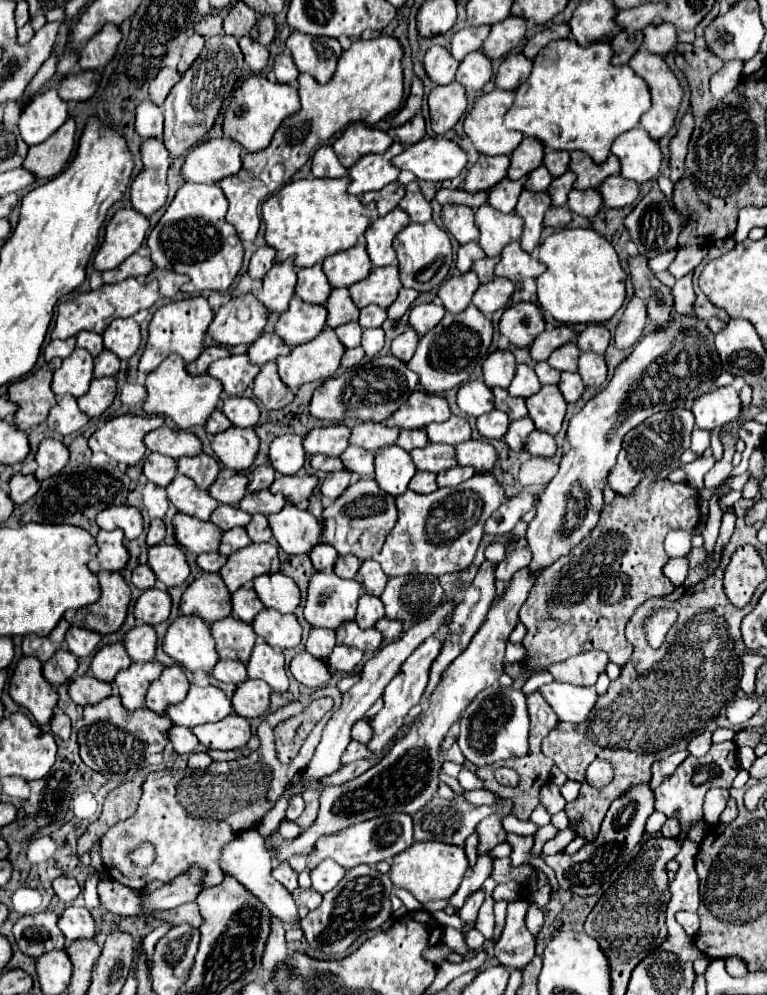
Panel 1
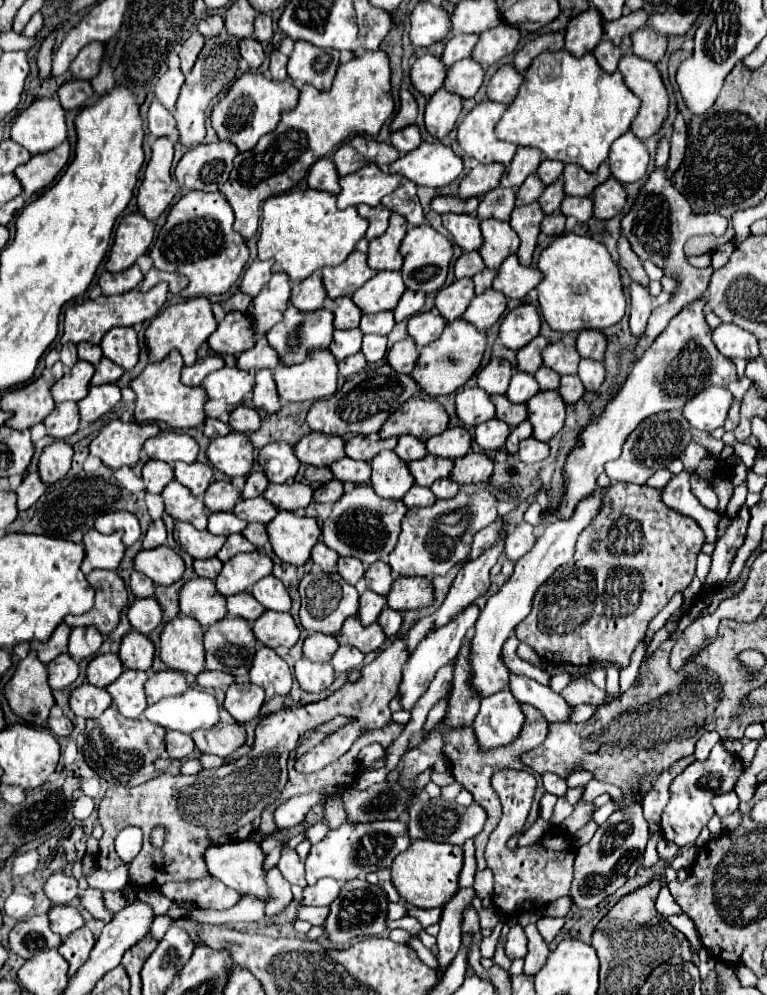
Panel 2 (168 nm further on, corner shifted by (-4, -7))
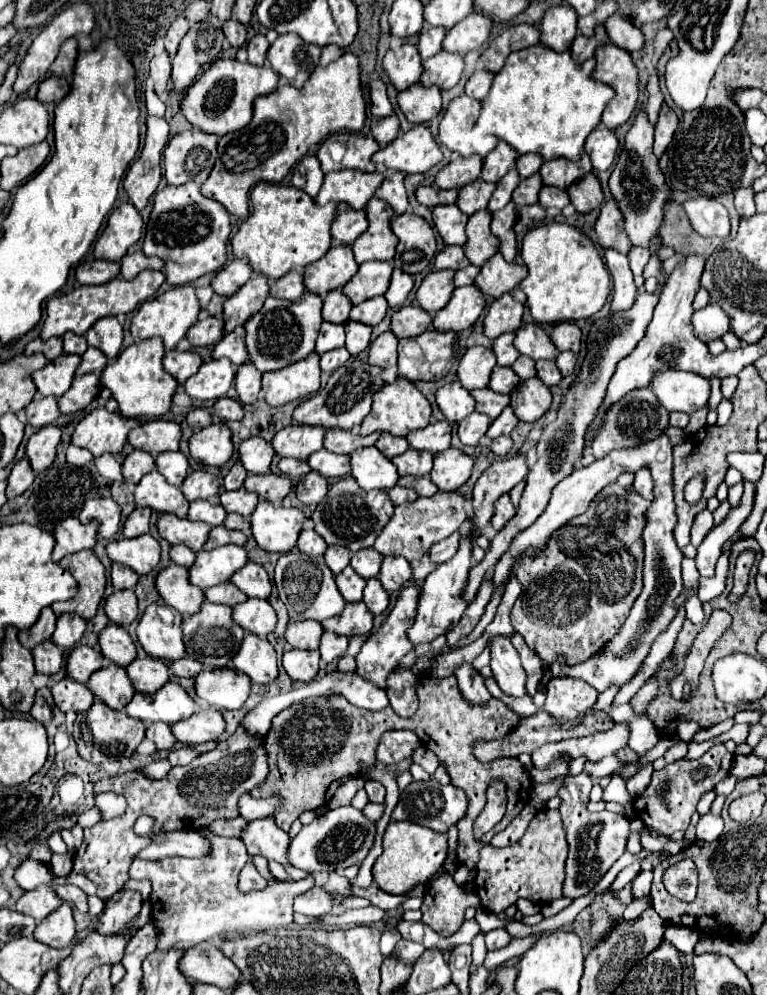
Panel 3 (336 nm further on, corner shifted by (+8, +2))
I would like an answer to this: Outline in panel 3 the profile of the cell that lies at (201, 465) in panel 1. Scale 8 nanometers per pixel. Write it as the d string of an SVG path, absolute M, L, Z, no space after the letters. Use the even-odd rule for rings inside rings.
M176 451L176 453L160 453L156 457L156 469L166 477L168 483L182 485L182 481L188 475L188 461L180 451Z

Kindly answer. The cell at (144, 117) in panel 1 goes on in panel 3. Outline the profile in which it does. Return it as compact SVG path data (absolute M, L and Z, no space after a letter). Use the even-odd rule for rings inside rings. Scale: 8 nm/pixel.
M150 85L146 87L144 97L146 97L146 115L148 117L164 117L164 103L158 99L154 89L150 89Z

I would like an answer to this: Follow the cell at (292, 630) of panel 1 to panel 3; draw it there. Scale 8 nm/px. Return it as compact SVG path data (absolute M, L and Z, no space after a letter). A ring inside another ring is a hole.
M248 599L242 605L236 605L232 611L234 621L248 633L254 633L258 637L266 637L276 627L276 611L268 601L262 599Z

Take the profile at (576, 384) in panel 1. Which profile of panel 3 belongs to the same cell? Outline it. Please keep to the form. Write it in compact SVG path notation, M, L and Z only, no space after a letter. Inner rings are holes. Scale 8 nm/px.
M536 361L536 371L538 371L538 377L544 381L544 385L548 387L560 385L562 381L562 373L558 371L554 361Z

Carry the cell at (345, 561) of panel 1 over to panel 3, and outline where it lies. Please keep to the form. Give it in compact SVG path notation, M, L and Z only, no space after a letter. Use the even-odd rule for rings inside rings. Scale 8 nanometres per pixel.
M330 545L330 547L326 549L324 559L326 559L326 565L328 565L334 573L340 573L344 567L350 565L350 551L348 551L348 549L342 549L342 547L338 547L338 545Z

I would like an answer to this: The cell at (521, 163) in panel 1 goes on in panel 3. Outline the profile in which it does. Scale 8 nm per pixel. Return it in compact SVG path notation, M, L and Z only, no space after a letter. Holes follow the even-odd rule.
M498 141L496 149L486 155L480 177L488 183L498 183L508 173L508 169L516 163L516 157L518 153L510 145L506 145L506 141Z

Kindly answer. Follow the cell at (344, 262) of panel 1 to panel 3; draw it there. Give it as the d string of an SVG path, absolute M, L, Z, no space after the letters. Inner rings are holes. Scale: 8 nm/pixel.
M334 245L322 259L310 263L304 271L304 285L310 293L318 293L324 297L332 289L344 287L354 273L358 271L358 265L354 261L354 253L350 245Z

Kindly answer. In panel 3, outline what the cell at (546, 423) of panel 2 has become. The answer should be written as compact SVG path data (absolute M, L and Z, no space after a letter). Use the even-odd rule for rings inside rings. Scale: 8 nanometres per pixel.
M538 377L522 381L510 393L510 397L512 397L510 407L514 409L516 417L526 423L538 421L550 409L550 403L552 403L550 389L546 385L542 385L542 381L538 381Z

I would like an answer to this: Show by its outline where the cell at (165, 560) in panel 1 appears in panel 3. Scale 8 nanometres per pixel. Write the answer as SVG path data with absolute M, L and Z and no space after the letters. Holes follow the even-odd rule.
M150 533L134 539L110 541L106 551L112 561L132 567L138 575L150 573L160 561L160 543Z

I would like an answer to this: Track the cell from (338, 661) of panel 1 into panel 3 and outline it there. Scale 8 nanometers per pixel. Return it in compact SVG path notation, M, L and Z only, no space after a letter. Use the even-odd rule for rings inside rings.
M324 633L322 641L320 641L320 655L326 663L336 661L338 657L342 657L348 649L348 639L342 635L334 635L334 633Z

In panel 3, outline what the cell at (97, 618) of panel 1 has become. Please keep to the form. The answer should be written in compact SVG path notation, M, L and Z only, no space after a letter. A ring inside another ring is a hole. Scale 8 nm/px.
M94 551L74 553L64 557L60 565L74 575L78 581L78 595L72 601L58 601L52 605L56 615L64 613L78 613L86 621L92 619L98 611L98 605L104 597L106 589L106 569L94 555Z

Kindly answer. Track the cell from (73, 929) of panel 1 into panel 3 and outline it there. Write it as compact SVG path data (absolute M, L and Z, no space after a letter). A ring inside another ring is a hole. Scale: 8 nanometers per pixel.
M40 885L40 889L26 891L16 903L16 911L34 917L38 923L44 921L50 913L54 913L64 901L56 895L56 891L48 885Z

